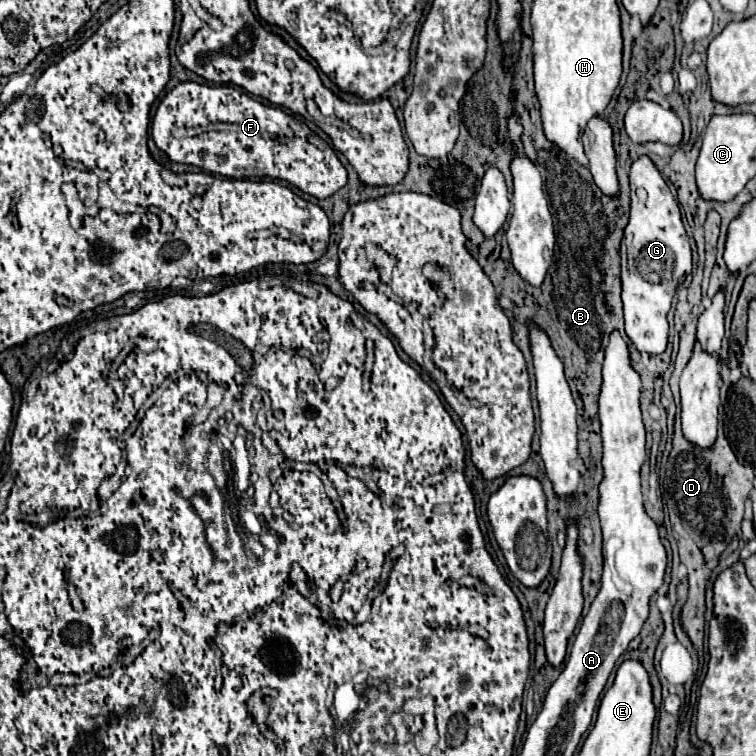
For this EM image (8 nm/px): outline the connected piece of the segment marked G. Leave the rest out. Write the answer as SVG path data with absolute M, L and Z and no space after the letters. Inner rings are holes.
M640 156L630 170L630 190L632 190L632 210L630 222L622 238L622 304L626 334L638 352L650 356L662 354L668 346L668 322L666 314L670 310L672 298L678 284L692 270L690 242L680 218L678 202L674 200L668 184L652 164L648 156ZM636 188L648 192L648 200L640 202L636 198Z

